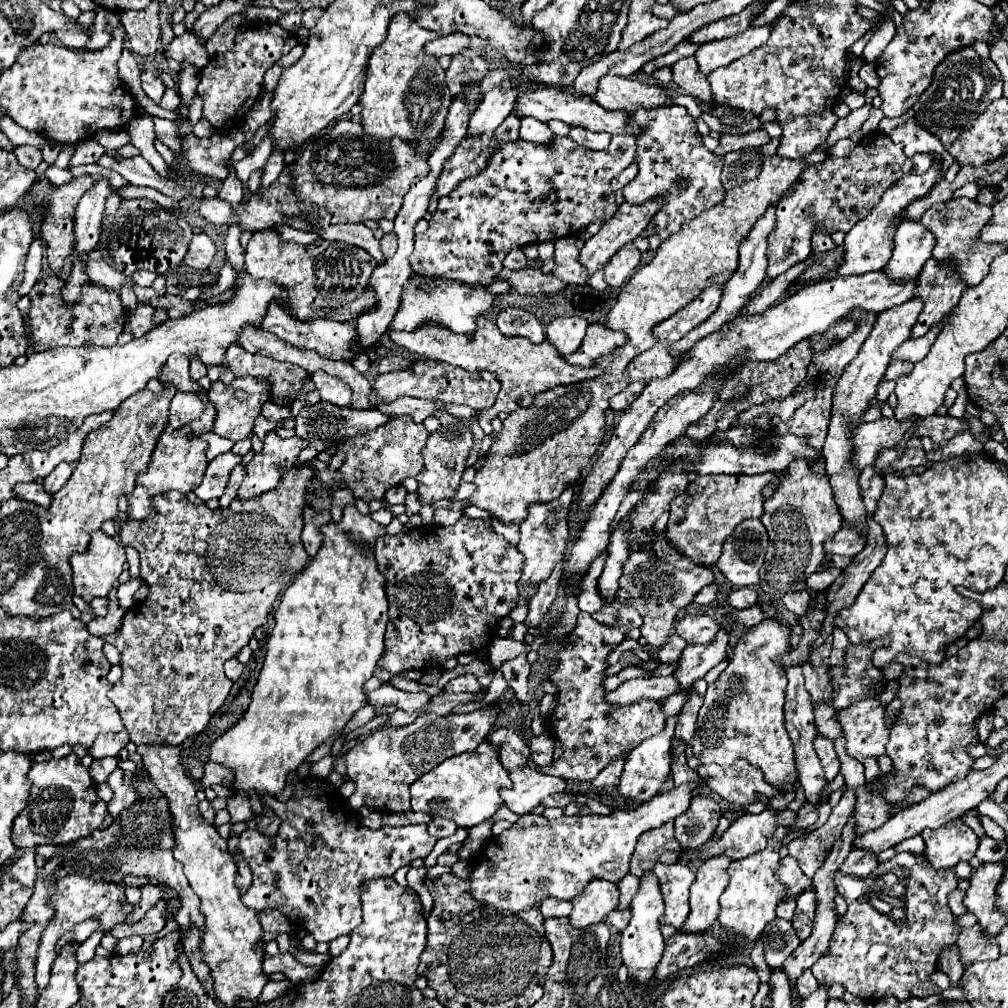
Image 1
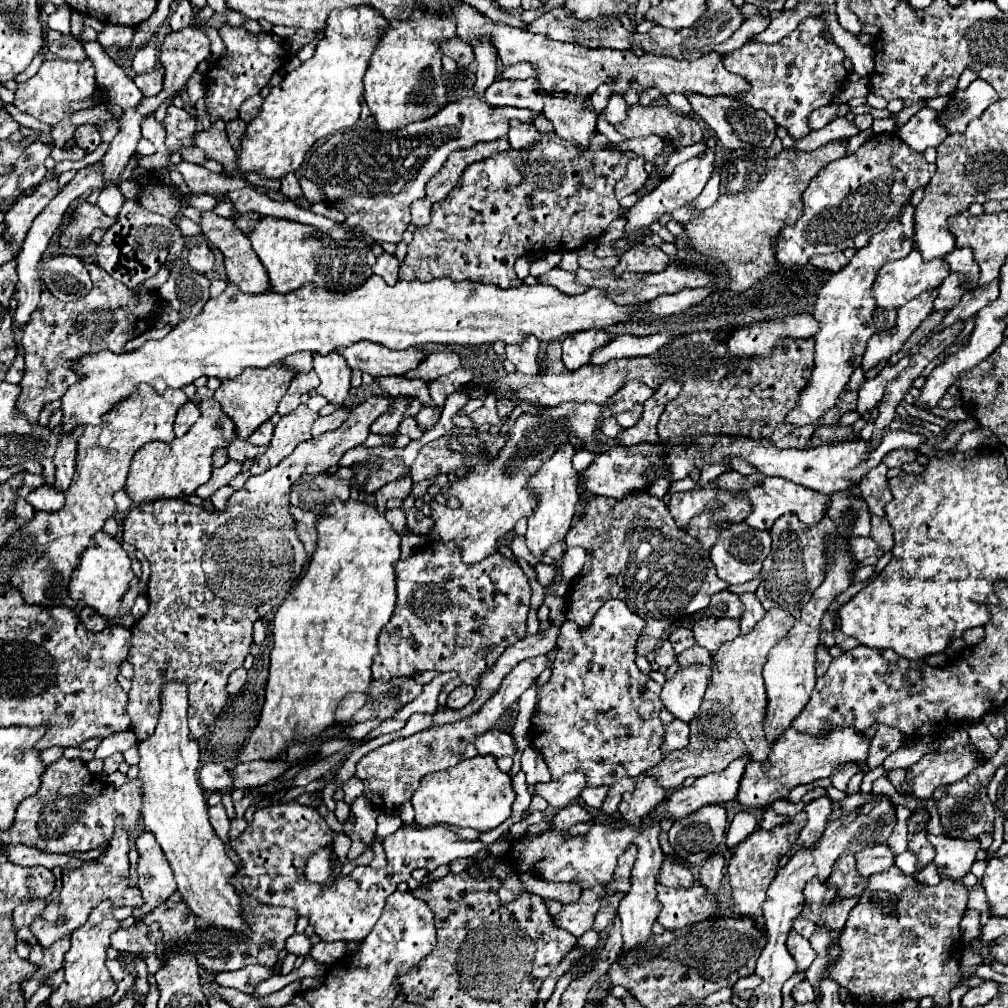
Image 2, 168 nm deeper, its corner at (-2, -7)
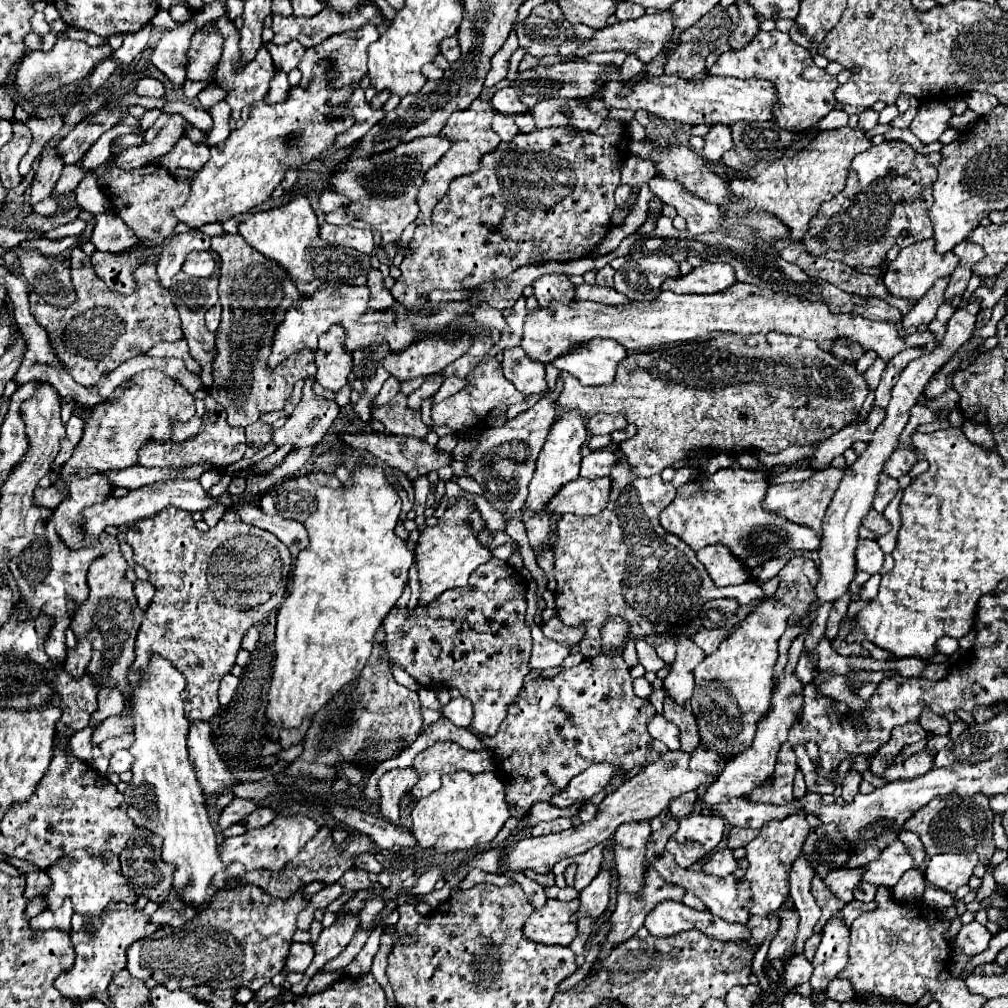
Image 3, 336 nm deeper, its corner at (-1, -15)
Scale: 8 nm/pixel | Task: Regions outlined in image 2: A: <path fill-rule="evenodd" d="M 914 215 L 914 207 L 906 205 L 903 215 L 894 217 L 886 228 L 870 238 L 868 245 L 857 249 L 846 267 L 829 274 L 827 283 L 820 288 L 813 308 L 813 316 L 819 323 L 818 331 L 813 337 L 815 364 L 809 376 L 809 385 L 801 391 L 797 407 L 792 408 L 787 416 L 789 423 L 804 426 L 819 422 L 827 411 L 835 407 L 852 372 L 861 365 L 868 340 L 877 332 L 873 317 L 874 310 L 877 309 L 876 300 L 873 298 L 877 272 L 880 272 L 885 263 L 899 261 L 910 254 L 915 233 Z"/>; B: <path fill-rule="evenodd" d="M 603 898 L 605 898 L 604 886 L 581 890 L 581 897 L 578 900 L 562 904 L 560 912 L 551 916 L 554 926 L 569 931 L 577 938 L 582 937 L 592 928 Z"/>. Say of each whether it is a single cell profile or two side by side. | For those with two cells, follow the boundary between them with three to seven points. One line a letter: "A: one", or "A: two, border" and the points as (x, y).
A: one
B: one

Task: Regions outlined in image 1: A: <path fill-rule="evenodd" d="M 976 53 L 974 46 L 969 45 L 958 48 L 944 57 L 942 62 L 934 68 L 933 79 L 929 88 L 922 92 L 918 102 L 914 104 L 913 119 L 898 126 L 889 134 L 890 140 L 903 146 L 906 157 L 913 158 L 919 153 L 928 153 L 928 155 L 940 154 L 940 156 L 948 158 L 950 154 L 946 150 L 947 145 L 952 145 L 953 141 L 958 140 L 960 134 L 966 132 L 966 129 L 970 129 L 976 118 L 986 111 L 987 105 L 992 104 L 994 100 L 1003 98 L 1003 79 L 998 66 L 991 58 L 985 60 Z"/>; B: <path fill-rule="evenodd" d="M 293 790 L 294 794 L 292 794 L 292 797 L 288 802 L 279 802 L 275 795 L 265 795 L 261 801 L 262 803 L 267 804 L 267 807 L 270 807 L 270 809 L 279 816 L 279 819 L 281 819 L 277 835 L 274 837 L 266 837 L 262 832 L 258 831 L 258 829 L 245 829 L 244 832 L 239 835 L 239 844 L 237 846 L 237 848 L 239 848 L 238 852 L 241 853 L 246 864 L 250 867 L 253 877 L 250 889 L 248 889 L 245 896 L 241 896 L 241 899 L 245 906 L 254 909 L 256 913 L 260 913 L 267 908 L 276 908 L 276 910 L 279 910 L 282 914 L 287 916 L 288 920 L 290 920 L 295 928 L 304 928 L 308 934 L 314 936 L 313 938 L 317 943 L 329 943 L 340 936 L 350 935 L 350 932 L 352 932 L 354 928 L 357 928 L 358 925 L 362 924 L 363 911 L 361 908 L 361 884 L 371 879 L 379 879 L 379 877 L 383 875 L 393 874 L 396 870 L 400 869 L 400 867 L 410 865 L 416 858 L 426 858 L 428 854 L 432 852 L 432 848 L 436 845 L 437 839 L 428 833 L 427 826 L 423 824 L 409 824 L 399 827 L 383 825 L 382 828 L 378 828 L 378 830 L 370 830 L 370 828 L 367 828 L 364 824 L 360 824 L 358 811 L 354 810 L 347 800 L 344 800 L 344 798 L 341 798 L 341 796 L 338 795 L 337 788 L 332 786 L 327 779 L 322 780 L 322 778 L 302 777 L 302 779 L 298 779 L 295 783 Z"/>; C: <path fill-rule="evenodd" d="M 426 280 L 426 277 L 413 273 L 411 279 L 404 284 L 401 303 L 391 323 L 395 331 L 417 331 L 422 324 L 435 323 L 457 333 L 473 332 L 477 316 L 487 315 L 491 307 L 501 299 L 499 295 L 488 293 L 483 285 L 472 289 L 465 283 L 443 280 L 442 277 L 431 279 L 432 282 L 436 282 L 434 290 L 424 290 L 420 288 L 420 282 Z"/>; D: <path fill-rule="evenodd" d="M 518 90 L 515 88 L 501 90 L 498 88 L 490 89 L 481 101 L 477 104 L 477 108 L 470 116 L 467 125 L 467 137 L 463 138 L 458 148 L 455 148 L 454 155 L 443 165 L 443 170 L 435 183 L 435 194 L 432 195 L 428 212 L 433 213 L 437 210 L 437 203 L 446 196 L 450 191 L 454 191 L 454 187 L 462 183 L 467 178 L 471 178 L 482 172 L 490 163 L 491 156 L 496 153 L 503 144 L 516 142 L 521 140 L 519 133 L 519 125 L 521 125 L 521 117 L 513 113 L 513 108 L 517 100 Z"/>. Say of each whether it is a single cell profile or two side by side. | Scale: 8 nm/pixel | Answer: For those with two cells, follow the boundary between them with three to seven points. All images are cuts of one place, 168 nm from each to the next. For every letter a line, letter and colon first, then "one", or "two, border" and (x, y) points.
A: two, border (913, 118), (919, 125), (932, 133), (945, 147)
B: one
C: one
D: two, border (512, 113), (495, 129), (485, 131), (474, 137), (467, 137)

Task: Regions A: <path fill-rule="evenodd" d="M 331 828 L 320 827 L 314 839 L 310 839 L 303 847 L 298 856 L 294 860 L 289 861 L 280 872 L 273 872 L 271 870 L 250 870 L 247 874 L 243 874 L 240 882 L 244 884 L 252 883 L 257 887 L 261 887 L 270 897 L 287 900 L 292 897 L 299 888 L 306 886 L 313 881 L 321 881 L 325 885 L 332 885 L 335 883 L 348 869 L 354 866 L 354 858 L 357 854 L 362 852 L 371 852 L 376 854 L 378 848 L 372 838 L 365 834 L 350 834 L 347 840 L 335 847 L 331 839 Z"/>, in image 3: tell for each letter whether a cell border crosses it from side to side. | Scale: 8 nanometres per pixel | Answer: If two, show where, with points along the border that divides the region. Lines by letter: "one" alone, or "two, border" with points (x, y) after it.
A: one

